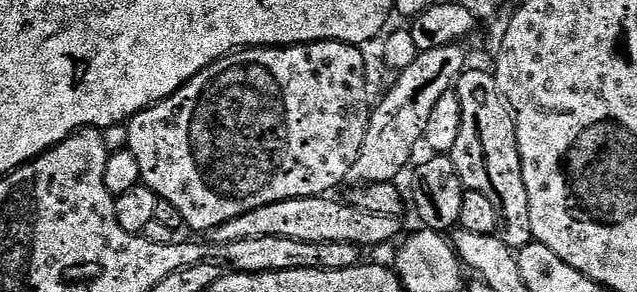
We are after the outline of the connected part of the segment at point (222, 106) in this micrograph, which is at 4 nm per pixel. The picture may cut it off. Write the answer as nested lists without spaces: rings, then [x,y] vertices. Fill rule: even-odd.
[[[347,43],[344,47],[322,47],[318,55],[326,55],[330,63],[306,63],[306,51],[295,51],[293,47],[247,47],[222,58],[220,62],[206,67],[196,77],[192,78],[174,95],[162,99],[159,103],[140,112],[129,120],[130,145],[129,150],[140,161],[142,183],[151,187],[161,200],[171,203],[182,214],[182,219],[194,231],[214,231],[225,223],[241,220],[244,213],[252,213],[252,209],[260,209],[260,205],[272,205],[272,201],[288,201],[296,197],[316,197],[326,195],[333,187],[347,182],[352,165],[364,145],[364,137],[368,133],[370,114],[376,106],[375,100],[370,100],[370,79],[366,74],[370,71],[370,63],[361,46]],[[294,63],[302,63],[302,83],[294,79]],[[294,87],[302,91],[302,95],[294,95]]]

